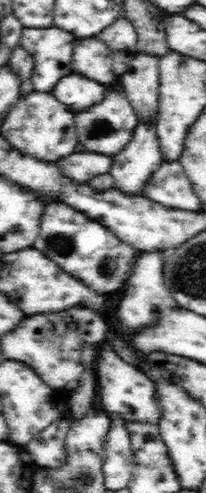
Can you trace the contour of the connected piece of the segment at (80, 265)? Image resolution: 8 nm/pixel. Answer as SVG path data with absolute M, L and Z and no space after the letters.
M63 202L47 204L41 214L41 228L33 248L45 252L75 279L97 288L97 292L121 290L134 267L138 251L123 242L105 226Z

